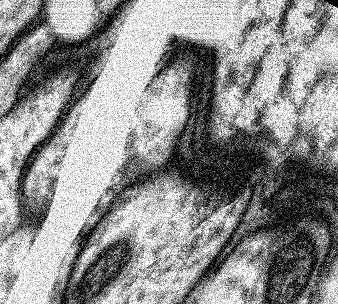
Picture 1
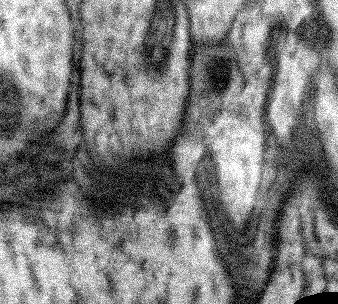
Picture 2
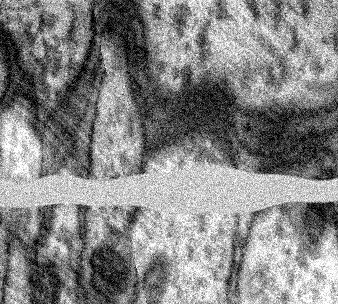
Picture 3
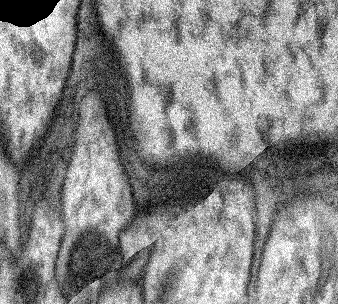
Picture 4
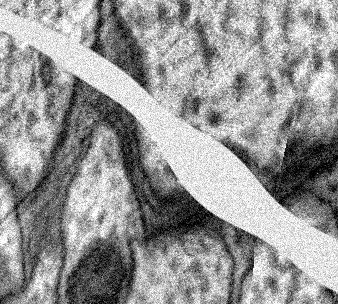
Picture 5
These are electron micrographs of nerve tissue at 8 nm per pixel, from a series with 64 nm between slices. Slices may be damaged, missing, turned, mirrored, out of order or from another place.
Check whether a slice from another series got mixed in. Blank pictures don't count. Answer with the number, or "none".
none

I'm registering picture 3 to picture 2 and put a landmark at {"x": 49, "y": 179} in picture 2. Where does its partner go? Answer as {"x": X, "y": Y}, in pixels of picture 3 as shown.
{"x": 271, "y": 114}

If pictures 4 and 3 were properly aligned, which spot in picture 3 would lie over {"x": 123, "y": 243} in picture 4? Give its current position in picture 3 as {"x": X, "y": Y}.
{"x": 134, "y": 227}

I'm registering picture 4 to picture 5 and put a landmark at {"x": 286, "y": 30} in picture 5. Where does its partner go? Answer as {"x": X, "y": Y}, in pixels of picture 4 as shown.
{"x": 262, "y": 43}

